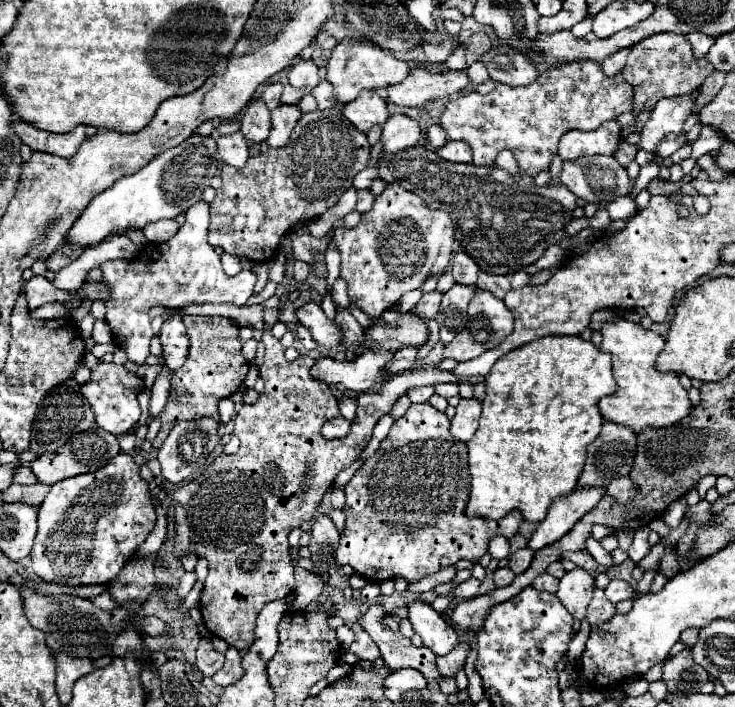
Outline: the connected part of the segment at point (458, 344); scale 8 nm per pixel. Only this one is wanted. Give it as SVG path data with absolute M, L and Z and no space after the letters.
M475 288L475 296L469 304L467 310L469 318L473 318L471 322L471 330L463 330L459 332L443 350L445 358L453 358L457 362L465 362L465 360L473 360L477 356L481 356L485 350L495 348L501 340L505 340L509 336L509 332L513 332L513 314L511 310L505 306L503 300L495 298L491 292L485 292L481 288Z

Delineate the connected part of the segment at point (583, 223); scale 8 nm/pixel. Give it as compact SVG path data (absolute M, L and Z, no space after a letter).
M573 218L571 224L565 228L565 232L567 232L567 236L577 236L587 226L589 226L589 218Z

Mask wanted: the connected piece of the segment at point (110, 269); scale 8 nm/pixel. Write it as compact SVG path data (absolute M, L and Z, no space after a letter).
M201 200L187 210L187 218L171 242L151 244L133 260L109 260L101 264L103 278L113 290L111 300L107 302L107 324L111 326L115 344L127 352L131 362L143 364L149 356L149 342L153 338L149 318L151 306L179 308L185 304L205 302L229 302L245 306L251 298L257 276L249 270L241 270L241 274L233 278L227 276L221 268L221 258L215 254L213 246L207 244L207 230L209 204Z

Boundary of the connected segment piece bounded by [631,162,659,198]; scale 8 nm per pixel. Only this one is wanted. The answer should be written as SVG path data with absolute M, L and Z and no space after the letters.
M649 162L647 166L643 166L641 168L641 172L639 172L639 178L635 180L635 186L633 186L633 192L631 192L631 198L635 198L653 178L657 178L659 176L659 166L657 164L653 164L653 162Z

